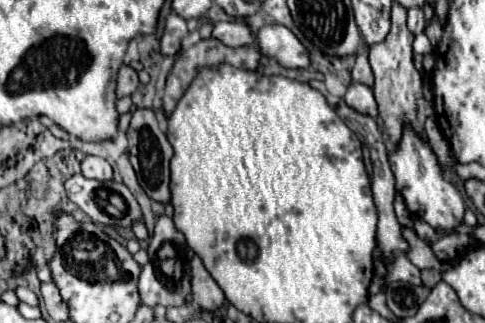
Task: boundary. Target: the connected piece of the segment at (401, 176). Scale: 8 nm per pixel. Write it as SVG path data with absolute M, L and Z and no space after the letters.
M407 131L407 135L403 135L399 141L399 147L389 153L389 165L395 175L395 189L403 197L407 211L413 217L427 221L433 229L453 229L463 221L463 199L459 191L449 181L445 181L443 167L423 137L411 135L411 131Z

